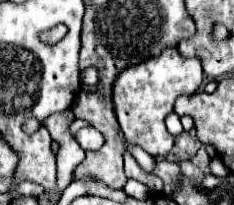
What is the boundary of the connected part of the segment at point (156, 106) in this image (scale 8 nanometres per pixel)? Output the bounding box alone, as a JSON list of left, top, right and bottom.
[114,48,204,156]

